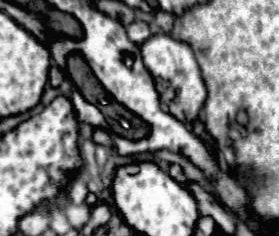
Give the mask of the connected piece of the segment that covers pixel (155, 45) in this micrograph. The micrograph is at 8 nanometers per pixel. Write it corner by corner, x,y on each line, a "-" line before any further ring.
152,35
140,45
140,51
142,51
146,69
154,77
160,101
164,101
170,107
170,113
176,119
190,125
198,117
206,99
206,87
192,49
186,43
172,39
170,35

